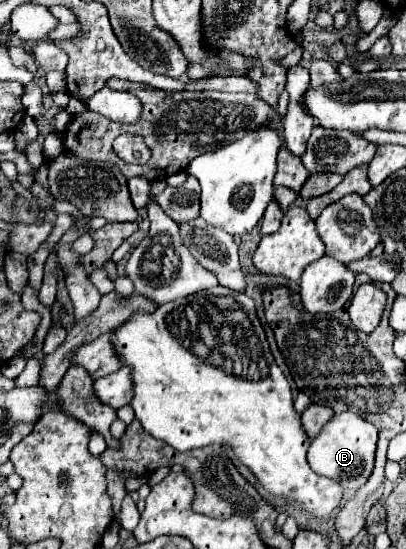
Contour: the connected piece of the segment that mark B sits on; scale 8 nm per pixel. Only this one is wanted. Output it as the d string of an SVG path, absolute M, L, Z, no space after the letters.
M335 413L321 433L311 441L307 451L309 467L321 475L329 477L345 489L359 489L373 471L375 459L375 445L377 445L377 429L369 421L357 417L355 413Z

